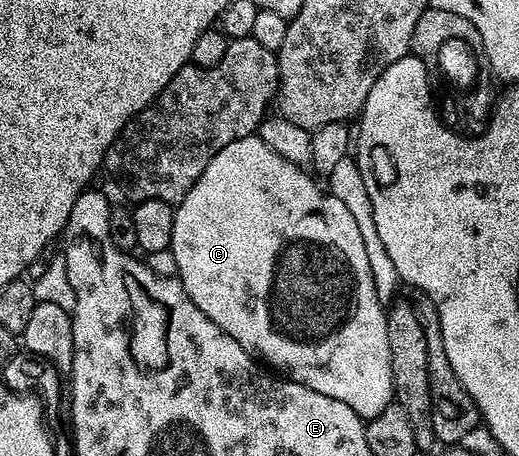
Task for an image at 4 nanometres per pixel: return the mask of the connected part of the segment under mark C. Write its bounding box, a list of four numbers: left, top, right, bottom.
[170,135,394,419]

